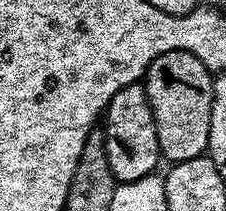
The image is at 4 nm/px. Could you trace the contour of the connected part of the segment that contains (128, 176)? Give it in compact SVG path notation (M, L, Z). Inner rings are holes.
M143 84L122 87L122 91L118 91L114 99L110 99L107 109L104 110L102 130L106 158L117 182L137 181L143 177L153 176L157 172L156 164L161 164L162 161L158 147L158 131L154 127L150 99Z

